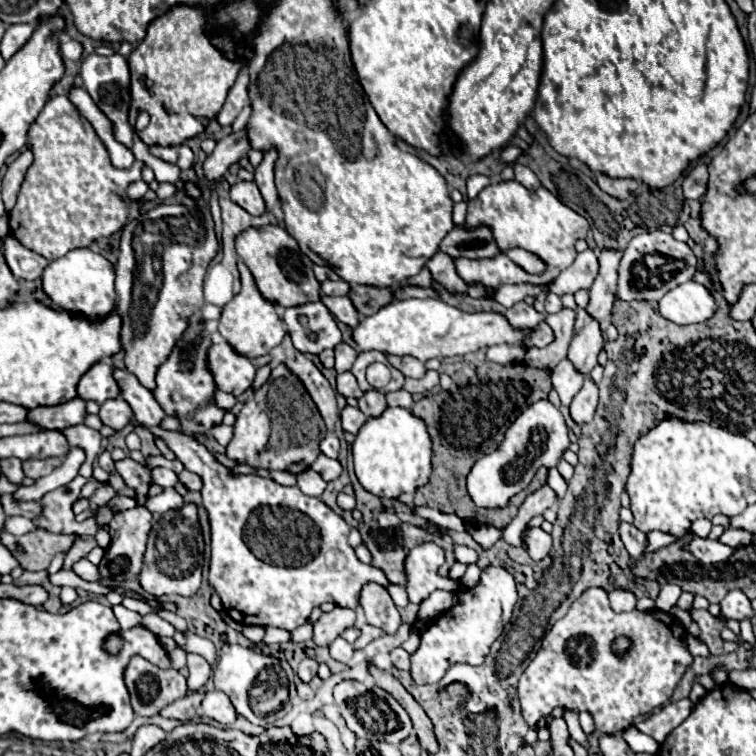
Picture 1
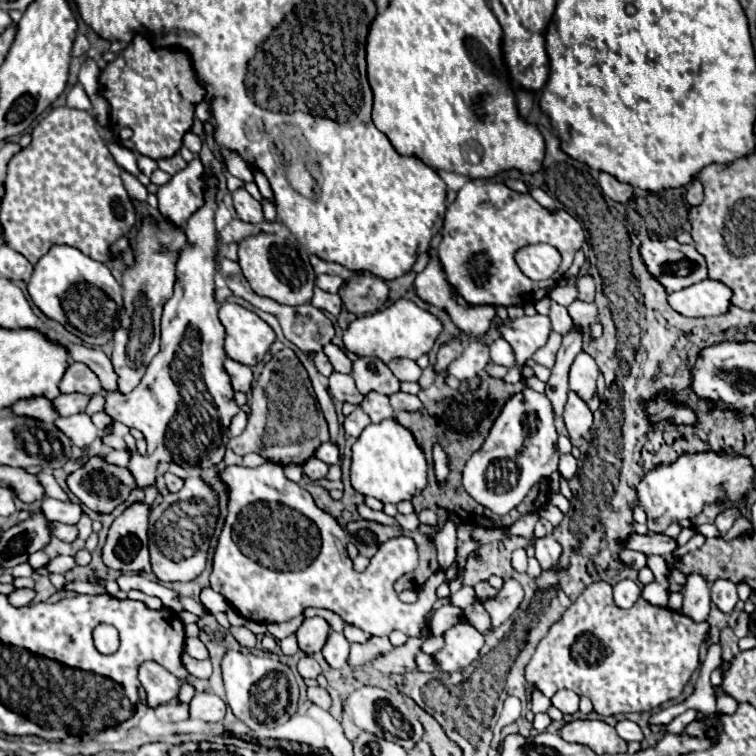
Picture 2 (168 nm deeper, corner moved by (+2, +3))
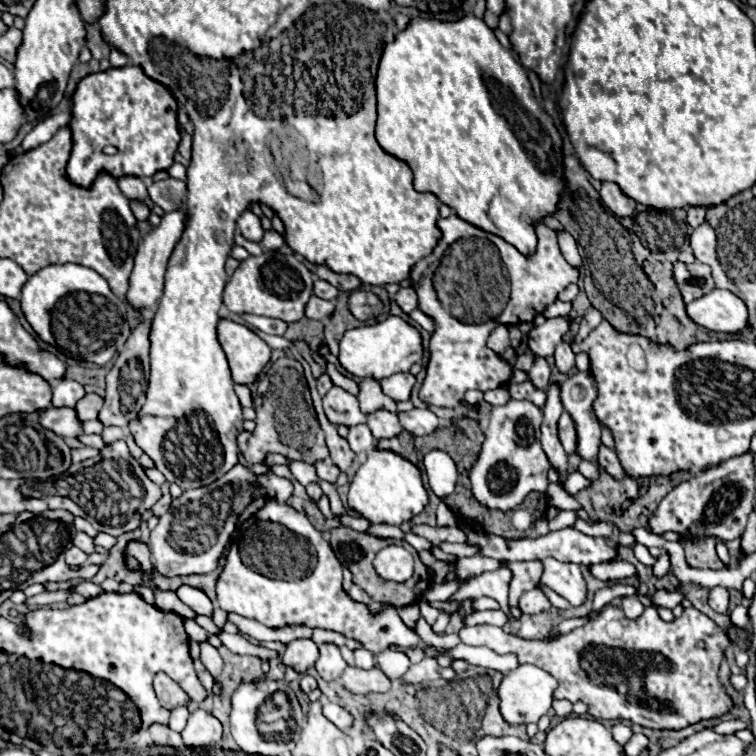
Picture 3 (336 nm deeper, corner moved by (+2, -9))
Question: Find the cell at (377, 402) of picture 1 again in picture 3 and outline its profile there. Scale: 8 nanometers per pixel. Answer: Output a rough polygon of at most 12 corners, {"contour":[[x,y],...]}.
{"contour":[[388,410],[368,414],[368,426],[376,440],[402,432],[398,416]]}

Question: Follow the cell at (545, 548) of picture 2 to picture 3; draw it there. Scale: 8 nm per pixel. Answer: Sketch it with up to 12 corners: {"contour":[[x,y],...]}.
{"contour":[[544,560],[538,586],[548,586],[572,606],[586,602],[578,564]]}

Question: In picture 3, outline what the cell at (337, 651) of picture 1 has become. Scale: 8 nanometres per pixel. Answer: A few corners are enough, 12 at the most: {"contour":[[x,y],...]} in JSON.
{"contour":[[320,644],[314,664],[322,680],[338,680],[348,666],[336,644]]}

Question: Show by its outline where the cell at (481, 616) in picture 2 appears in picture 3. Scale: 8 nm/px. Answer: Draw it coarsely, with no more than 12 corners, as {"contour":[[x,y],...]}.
{"contour":[[604,606],[542,640],[460,640],[560,684],[596,720],[682,730],[734,708],[726,632],[694,606]]}

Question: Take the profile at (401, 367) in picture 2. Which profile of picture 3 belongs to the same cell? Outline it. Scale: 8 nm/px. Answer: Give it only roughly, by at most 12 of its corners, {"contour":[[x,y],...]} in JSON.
{"contour":[[410,372],[380,380],[392,400],[408,400],[414,386]]}

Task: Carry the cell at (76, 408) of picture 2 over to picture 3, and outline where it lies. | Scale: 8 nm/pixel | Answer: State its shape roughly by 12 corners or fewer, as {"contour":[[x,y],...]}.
{"contour":[[86,394],[76,404],[82,422],[98,416],[104,398]]}

